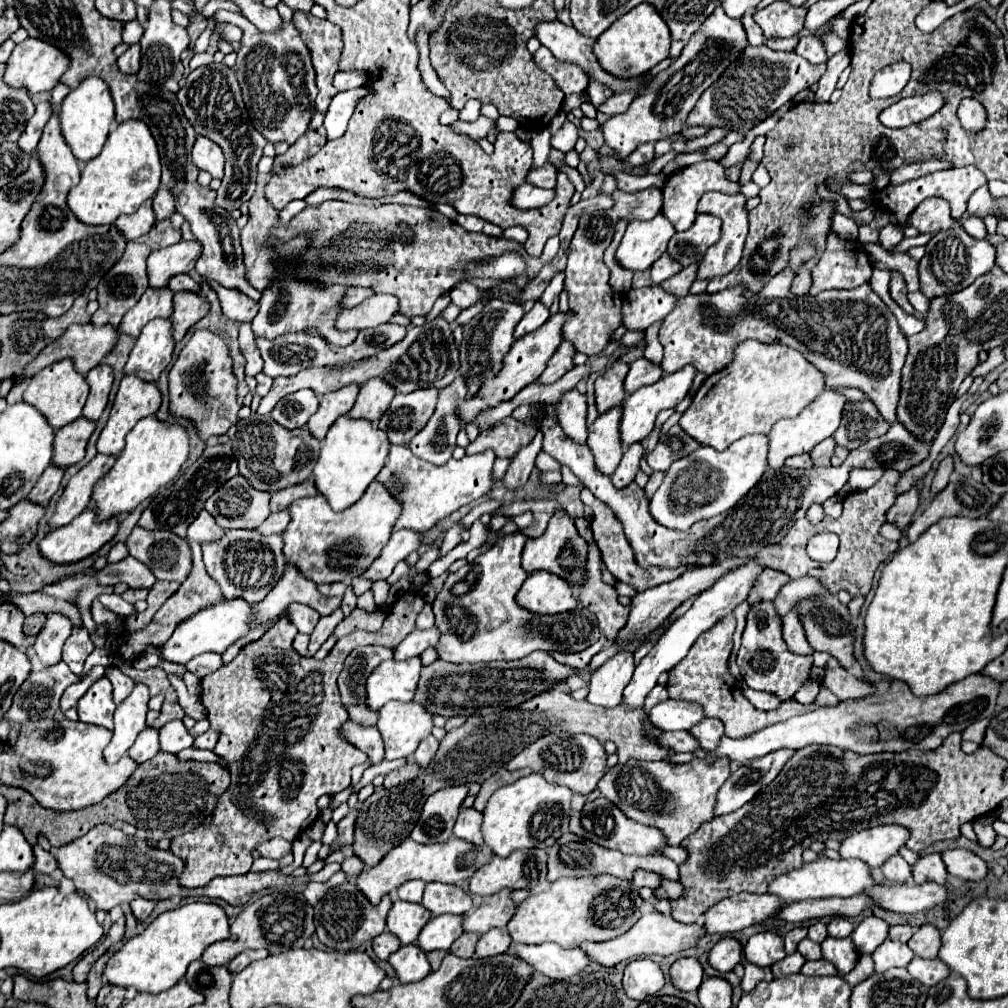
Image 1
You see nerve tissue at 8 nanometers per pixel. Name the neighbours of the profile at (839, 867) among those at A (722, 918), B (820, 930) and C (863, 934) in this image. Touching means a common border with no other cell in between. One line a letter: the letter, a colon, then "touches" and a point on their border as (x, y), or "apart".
A: touches (777, 896)
B: apart
C: apart

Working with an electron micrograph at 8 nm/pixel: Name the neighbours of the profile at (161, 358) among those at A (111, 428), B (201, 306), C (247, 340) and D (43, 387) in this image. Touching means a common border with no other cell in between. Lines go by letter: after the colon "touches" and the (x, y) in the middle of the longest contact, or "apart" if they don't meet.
A: touches (139, 378)
B: touches (171, 331)
C: apart
D: apart

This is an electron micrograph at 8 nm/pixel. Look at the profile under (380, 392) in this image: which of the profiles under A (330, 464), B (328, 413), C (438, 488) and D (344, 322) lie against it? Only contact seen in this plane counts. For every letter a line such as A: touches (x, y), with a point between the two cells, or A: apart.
A: touches (361, 418)
B: touches (354, 401)
C: apart
D: apart

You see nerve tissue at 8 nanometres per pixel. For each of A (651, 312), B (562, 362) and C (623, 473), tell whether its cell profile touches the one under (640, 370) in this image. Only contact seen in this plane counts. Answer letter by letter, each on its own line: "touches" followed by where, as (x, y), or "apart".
A: apart
B: apart
C: apart

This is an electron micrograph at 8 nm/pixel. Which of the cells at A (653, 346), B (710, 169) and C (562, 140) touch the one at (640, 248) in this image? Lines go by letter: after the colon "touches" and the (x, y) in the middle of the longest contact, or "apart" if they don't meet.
A: apart
B: touches (668, 221)
C: apart

